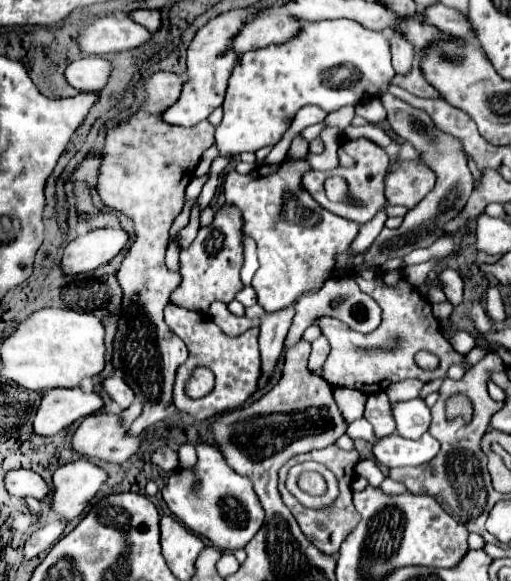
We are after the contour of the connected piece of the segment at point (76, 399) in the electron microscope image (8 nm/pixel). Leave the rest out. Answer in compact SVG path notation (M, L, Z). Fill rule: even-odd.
M85 378L79 386L70 390L54 388L42 398L38 406L34 418L34 434L54 436L56 432L68 428L72 422L94 414L102 406L104 406L102 398L94 394L90 387L90 378Z

